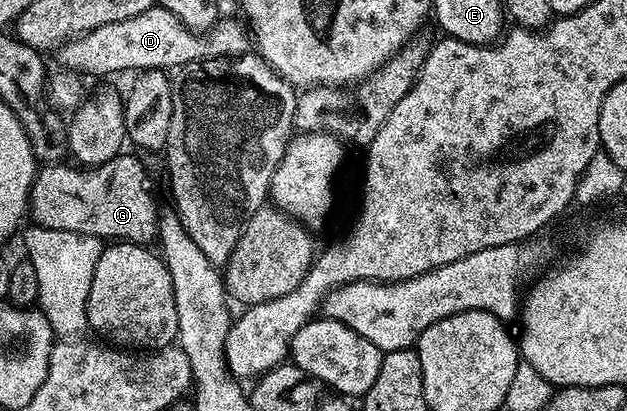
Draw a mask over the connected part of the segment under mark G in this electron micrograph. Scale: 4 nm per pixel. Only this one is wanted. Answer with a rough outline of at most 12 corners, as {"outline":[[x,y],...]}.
{"outline":[[46,162],[29,219],[48,230],[150,246],[150,172]]}

